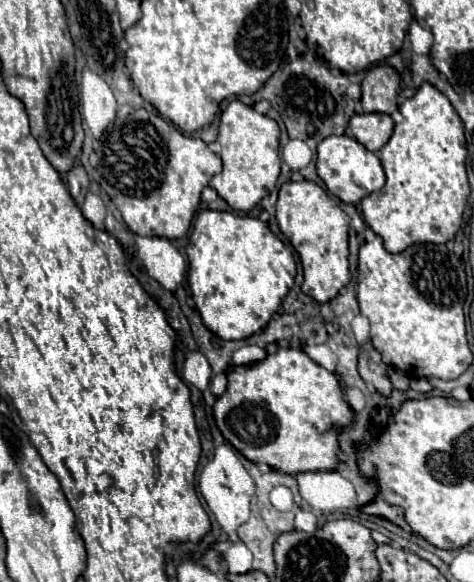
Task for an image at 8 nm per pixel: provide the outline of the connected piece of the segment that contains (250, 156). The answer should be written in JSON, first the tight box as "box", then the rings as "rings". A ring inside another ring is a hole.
{"box":[209,100,280,212],"rings":[[[232,100],[224,108],[218,130],[218,142],[222,144],[220,158],[224,162],[224,170],[212,177],[209,186],[228,202],[230,208],[238,212],[248,212],[274,190],[276,180],[280,176],[278,140],[280,128],[276,120],[258,114],[254,108],[242,104],[240,100]]]}

